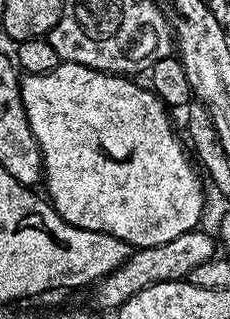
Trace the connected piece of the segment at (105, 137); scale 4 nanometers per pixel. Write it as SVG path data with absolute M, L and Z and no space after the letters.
M61 62L49 74L24 75L19 85L33 138L37 138L37 146L43 155L46 195L57 214L81 230L121 238L121 242L130 244L132 249L173 242L173 238L181 238L181 234L196 231L203 216L200 173L189 159L184 141L181 136L179 141L167 117L167 105L159 100L150 87L143 85L142 88L135 83L139 82L126 76Z

